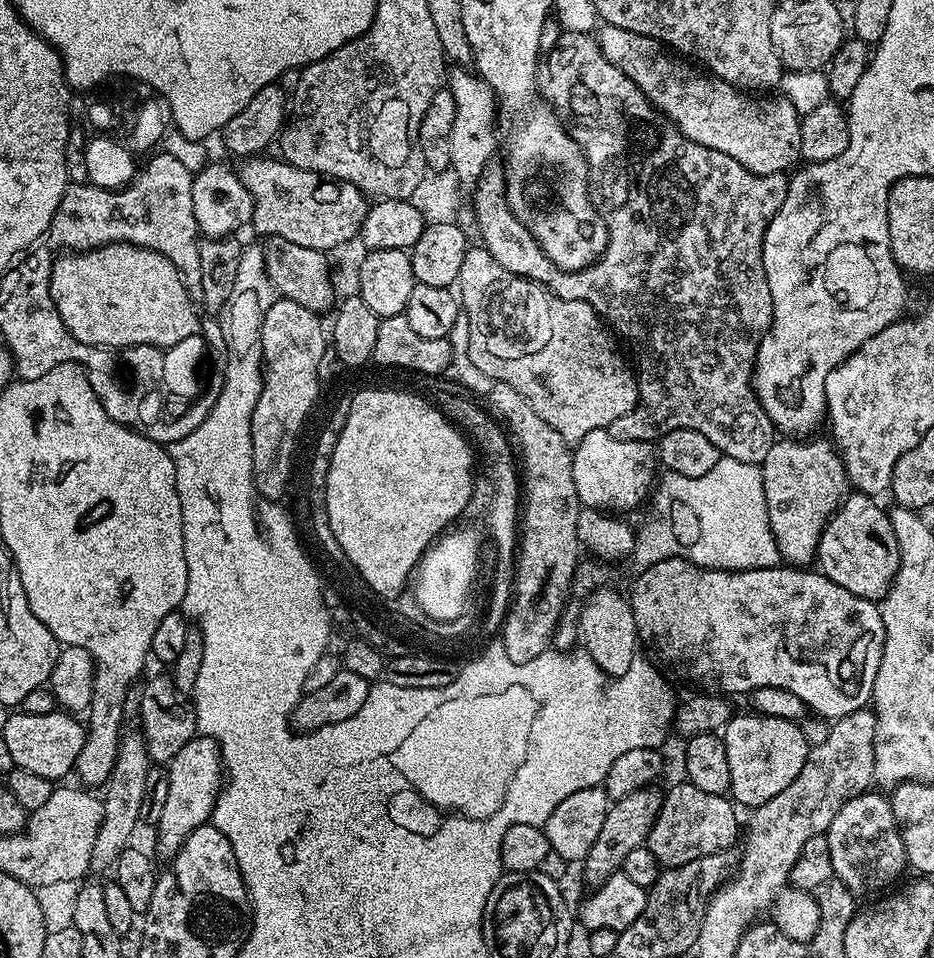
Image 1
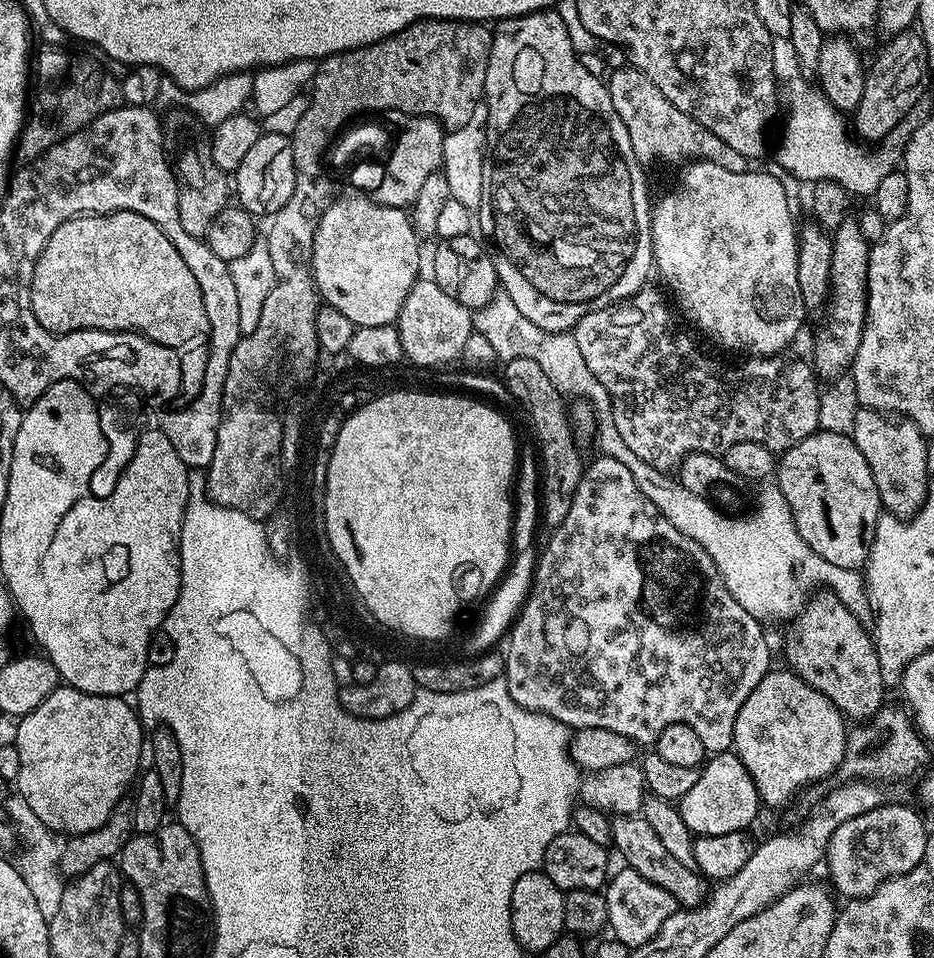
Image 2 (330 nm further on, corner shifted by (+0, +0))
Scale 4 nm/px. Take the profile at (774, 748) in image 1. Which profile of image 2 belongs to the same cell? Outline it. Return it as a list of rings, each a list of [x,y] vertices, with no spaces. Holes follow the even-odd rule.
[[[735,751],[717,752],[700,768],[698,782],[678,802],[682,822],[693,837],[734,834],[751,829],[752,819],[762,812],[760,795]]]

